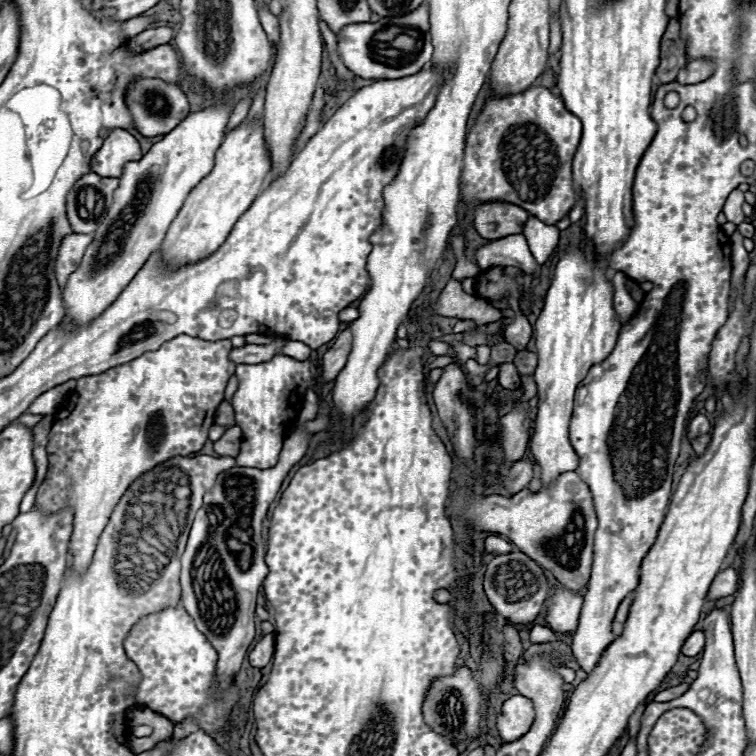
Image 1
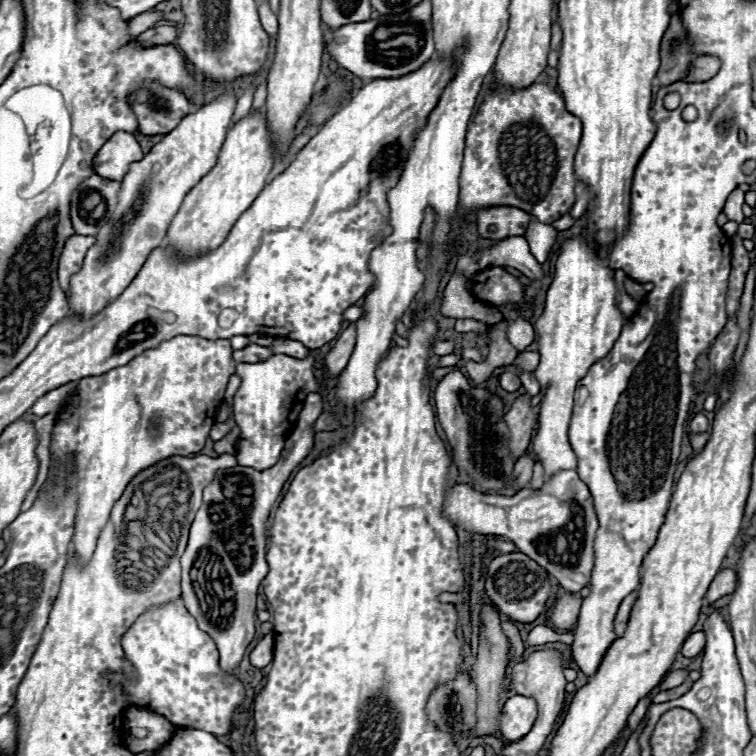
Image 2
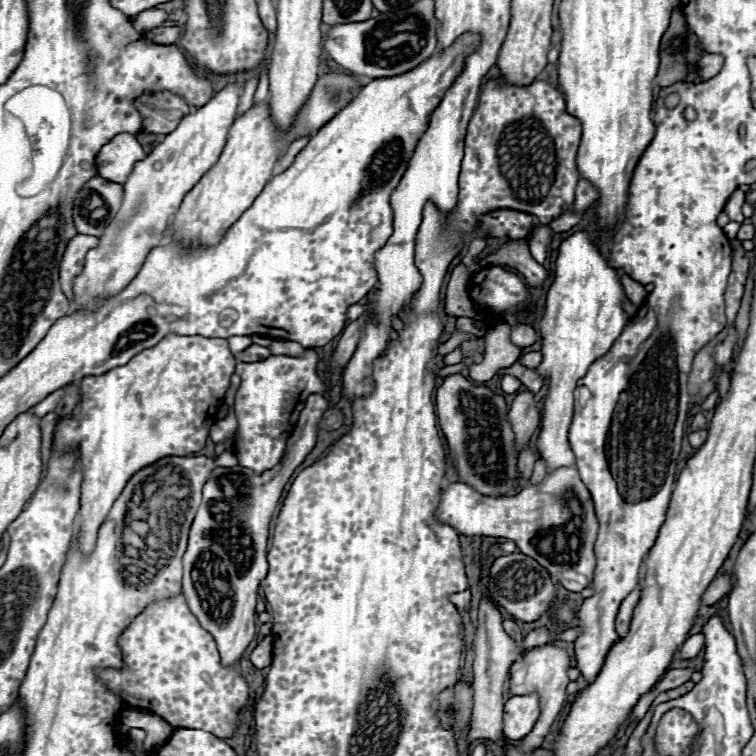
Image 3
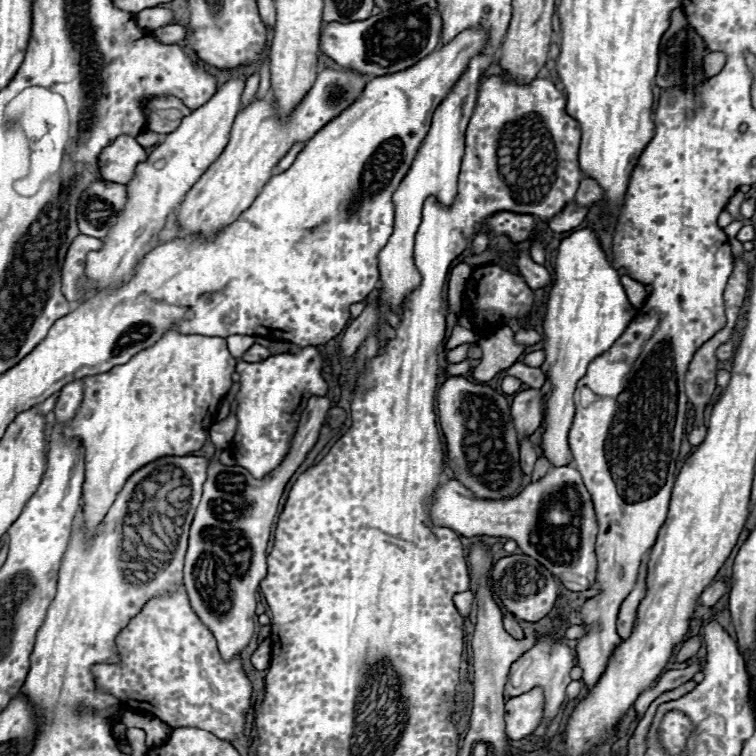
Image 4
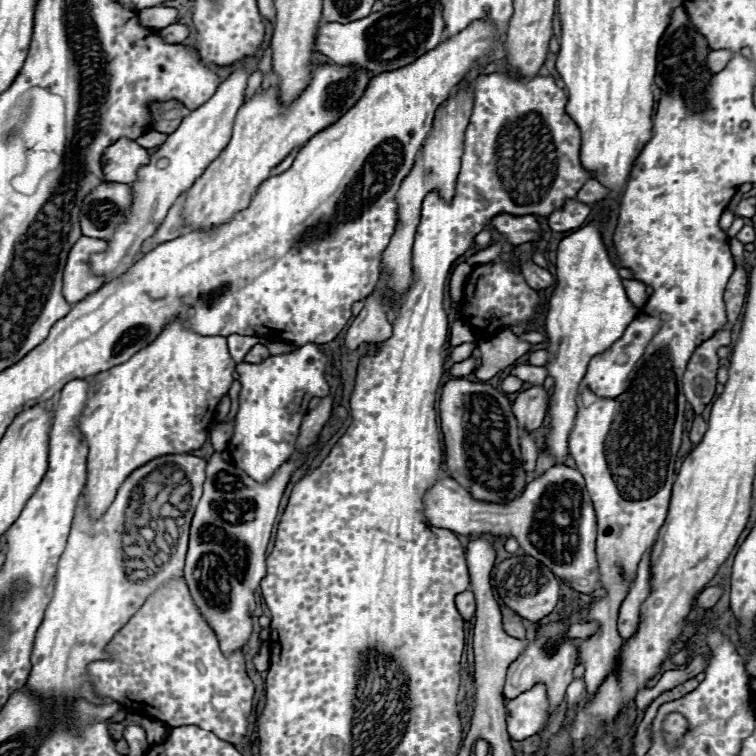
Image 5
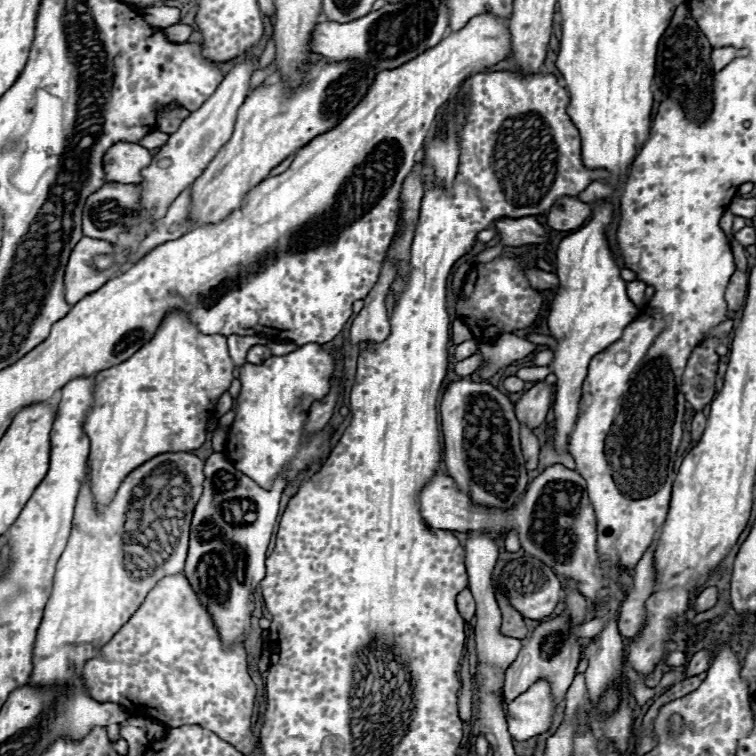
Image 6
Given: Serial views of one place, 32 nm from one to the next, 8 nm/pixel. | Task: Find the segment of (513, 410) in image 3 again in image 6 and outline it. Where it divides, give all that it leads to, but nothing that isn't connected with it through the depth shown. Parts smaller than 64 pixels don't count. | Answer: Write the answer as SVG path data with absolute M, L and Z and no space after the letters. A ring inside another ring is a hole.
M538 382L530 390L526 390L514 404L516 418L520 420L520 424L526 424L528 428L538 428L550 410L550 402L552 386L548 386L546 382Z

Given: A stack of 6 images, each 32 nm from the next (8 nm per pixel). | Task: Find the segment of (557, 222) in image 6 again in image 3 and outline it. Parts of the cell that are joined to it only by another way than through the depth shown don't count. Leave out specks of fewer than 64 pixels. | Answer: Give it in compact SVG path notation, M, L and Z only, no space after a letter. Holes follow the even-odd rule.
M566 210L562 216L558 216L556 220L552 220L550 226L552 226L554 232L566 232L566 230L570 230L572 226L576 226L576 224L580 222L580 218L582 218L582 216L574 214L572 210Z

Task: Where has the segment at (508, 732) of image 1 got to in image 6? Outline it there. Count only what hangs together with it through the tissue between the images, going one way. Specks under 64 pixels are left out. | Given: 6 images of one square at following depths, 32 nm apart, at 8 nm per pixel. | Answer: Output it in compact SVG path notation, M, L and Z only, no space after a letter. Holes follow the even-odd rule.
M544 680L532 684L524 694L506 702L508 732L514 740L524 742L532 736L546 732L552 724L554 702L550 696L550 686Z

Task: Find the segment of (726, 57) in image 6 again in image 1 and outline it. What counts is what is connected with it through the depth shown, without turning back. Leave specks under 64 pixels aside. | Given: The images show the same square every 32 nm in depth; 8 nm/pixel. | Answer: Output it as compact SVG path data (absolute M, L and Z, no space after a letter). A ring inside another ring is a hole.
M692 60L680 70L680 76L676 76L676 82L698 84L698 82L706 80L712 72L714 72L714 64L710 60Z

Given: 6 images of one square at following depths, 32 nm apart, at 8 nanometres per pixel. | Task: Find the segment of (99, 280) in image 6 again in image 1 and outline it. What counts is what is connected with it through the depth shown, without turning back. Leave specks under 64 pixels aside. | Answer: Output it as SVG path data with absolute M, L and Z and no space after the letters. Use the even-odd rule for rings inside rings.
M76 232L62 238L60 252L56 258L56 268L54 268L60 286L64 286L68 276L76 270L78 262L82 260L82 254L90 242L92 242L90 234L76 234Z

